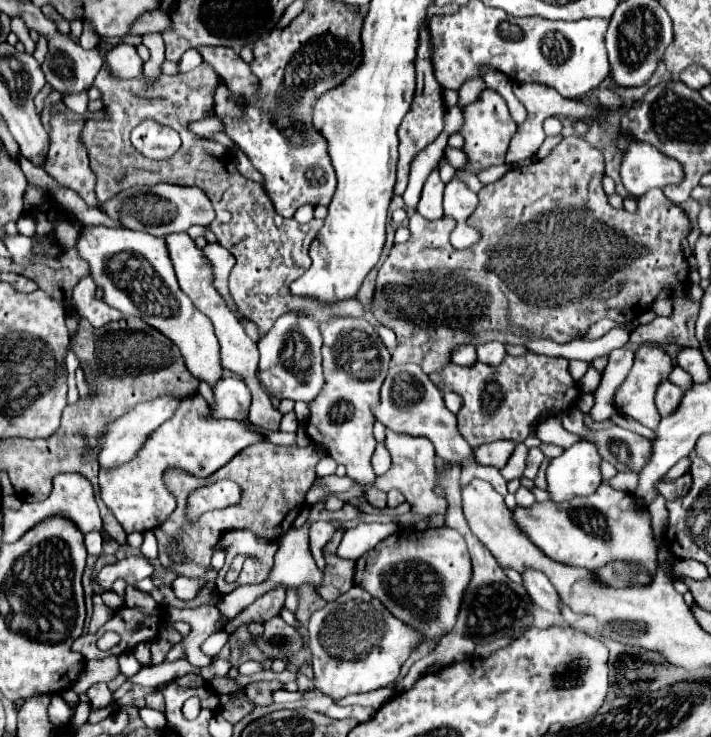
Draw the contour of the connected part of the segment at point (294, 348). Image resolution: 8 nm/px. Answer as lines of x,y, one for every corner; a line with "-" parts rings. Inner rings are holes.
294,313
282,315
274,327
258,341
260,349
260,367
258,379
262,381
268,395
276,399
294,399
294,401
312,401
324,387
324,375
320,365
320,347
322,337
318,325
308,317
298,317

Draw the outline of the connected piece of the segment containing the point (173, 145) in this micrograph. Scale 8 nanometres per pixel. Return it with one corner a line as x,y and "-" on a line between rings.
146,119
146,121
142,121
140,125
134,127
134,131
132,131
132,145
148,159
168,159
168,157
172,157
178,151
180,135
172,133
172,127
168,127
168,125
162,125
158,121

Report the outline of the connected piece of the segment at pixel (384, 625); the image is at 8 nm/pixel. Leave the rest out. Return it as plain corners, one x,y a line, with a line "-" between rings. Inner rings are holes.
354,585
310,617
308,647
312,649
314,687
332,697
334,703
346,695
388,687
396,681
402,663
418,643
420,633
392,617
392,613
376,597
-
358,651
362,651
362,655

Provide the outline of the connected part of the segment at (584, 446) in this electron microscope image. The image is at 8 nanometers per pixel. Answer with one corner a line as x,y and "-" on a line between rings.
580,439
560,457
552,459
546,469
548,491
552,501
564,503
576,495
590,495
602,483
602,457
594,441

